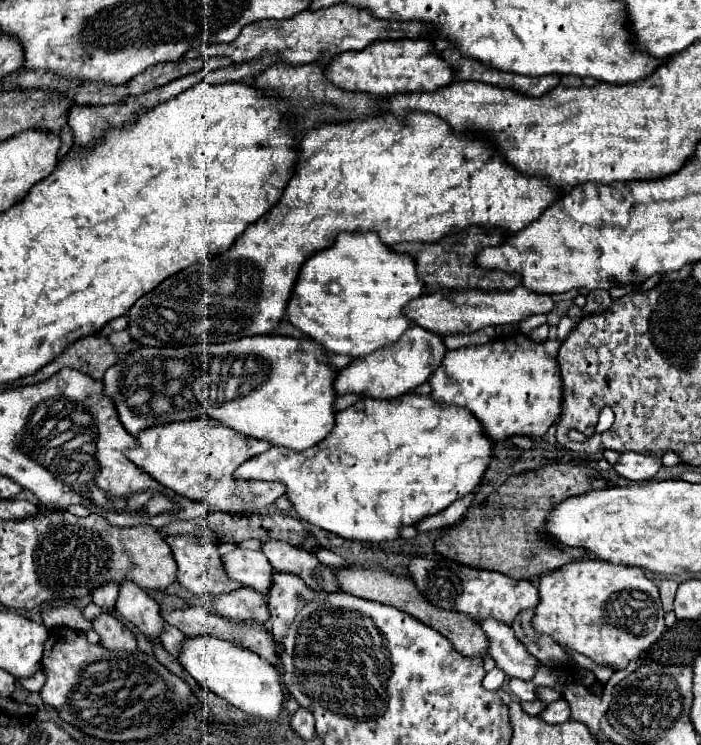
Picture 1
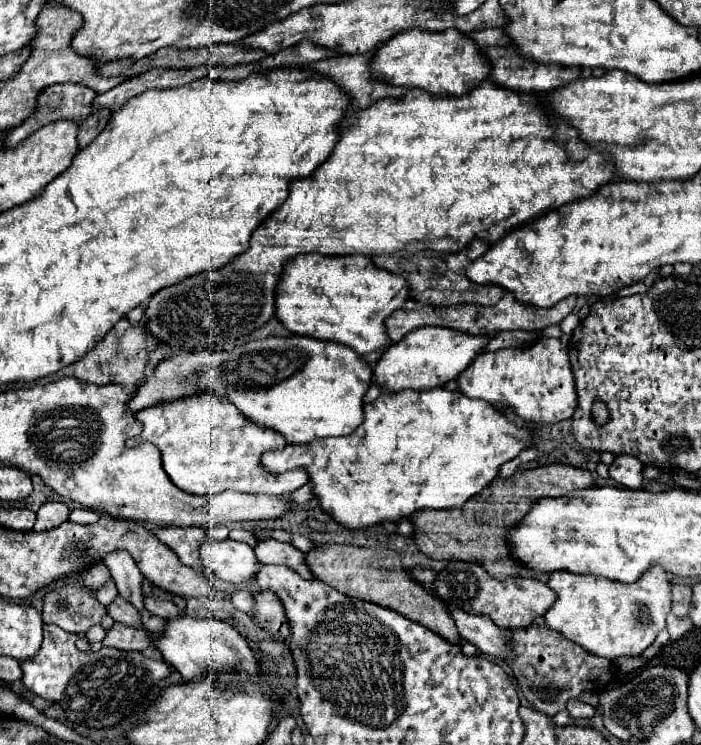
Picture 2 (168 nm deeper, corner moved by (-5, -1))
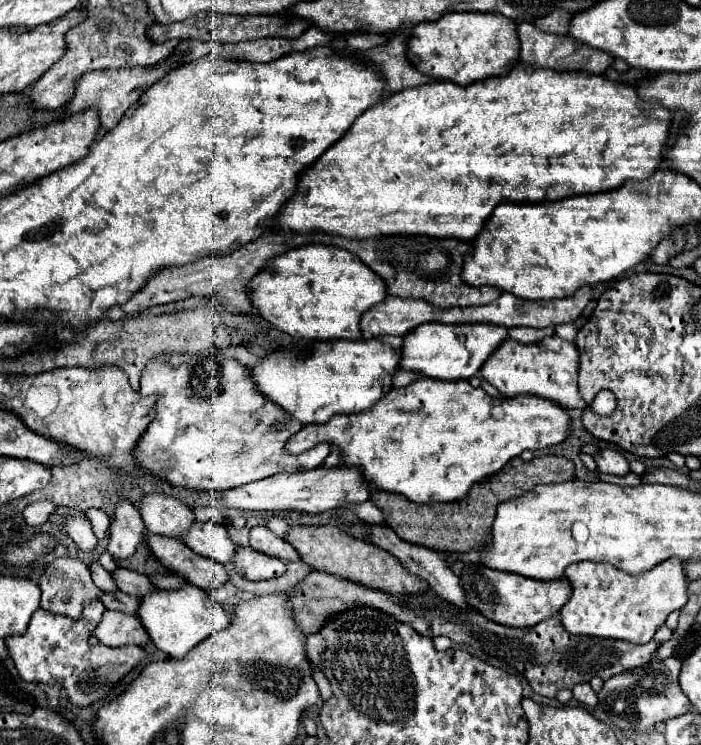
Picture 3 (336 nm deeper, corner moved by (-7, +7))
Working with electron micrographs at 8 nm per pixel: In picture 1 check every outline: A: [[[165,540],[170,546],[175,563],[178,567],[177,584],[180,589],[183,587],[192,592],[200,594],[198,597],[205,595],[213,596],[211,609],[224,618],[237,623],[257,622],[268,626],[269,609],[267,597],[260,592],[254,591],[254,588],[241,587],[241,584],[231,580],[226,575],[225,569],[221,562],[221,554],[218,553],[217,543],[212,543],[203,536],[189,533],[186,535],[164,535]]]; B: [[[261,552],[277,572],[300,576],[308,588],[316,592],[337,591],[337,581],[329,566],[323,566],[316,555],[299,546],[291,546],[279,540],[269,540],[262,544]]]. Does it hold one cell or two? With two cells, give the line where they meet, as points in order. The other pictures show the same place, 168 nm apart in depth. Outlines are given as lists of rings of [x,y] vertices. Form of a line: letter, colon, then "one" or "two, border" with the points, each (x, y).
A: two, border (240, 587), (226, 593), (213, 597)
B: one

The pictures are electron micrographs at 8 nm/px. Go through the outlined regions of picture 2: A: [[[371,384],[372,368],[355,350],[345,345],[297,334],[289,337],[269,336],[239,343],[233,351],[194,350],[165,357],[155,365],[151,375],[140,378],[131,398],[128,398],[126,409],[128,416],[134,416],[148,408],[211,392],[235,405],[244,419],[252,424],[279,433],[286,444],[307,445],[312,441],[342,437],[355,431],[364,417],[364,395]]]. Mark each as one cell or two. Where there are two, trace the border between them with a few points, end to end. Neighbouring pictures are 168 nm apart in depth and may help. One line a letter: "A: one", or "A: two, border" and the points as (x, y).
A: one

